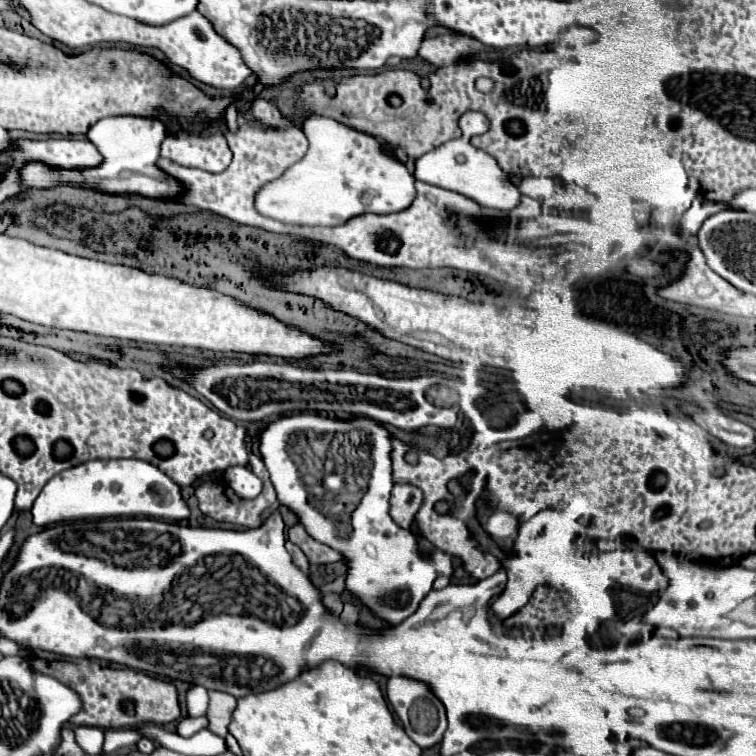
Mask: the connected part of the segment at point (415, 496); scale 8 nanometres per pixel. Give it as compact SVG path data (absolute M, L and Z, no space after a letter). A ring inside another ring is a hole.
M394 485L392 489L392 499L390 499L390 515L392 519L404 527L410 529L416 511L422 505L422 491L414 485Z

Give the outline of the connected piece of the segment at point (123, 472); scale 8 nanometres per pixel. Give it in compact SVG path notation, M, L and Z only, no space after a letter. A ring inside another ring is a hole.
M138 459L88 461L70 467L46 483L32 507L32 521L42 529L78 519L150 517L162 521L182 521L188 519L188 515L190 511L180 495L180 487L158 467Z

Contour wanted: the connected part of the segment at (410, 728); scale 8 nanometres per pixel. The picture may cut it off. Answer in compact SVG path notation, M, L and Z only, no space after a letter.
M388 677L386 695L396 715L400 717L406 735L410 735L410 739L416 745L424 749L424 747L432 747L442 741L442 735L446 731L446 709L424 681L416 681L410 677Z

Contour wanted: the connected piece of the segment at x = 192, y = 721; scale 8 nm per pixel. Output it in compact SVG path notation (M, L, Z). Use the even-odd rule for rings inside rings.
M206 716L198 718L185 717L178 723L178 729L176 729L176 731L178 731L178 735L182 735L182 737L190 737L190 735L194 735L196 731L204 729L206 725L208 725Z

